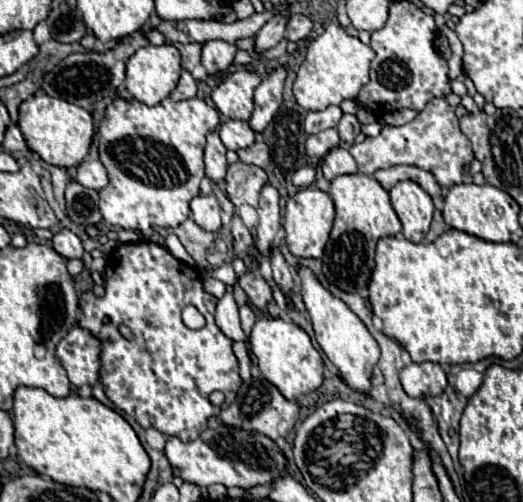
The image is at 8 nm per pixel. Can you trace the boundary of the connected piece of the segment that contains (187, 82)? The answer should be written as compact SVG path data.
M182 71L178 85L174 87L174 91L168 95L172 101L182 101L182 99L190 99L196 95L196 81L188 71Z

